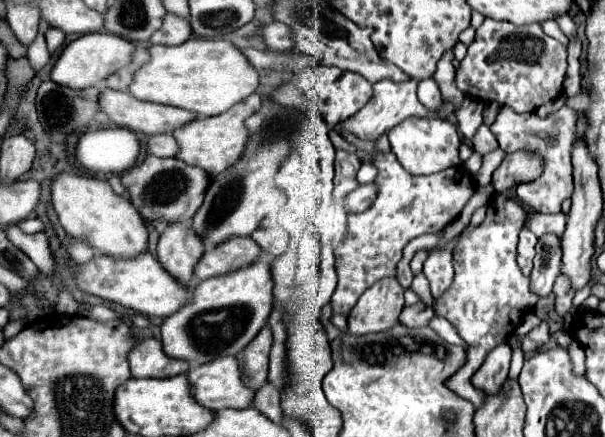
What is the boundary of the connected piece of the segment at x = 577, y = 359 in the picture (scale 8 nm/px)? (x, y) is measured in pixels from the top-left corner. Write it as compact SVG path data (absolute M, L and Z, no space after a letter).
M581 347L569 349L569 357L571 357L571 363L573 363L573 373L577 377L583 377L585 375L585 355L583 355L583 349Z

